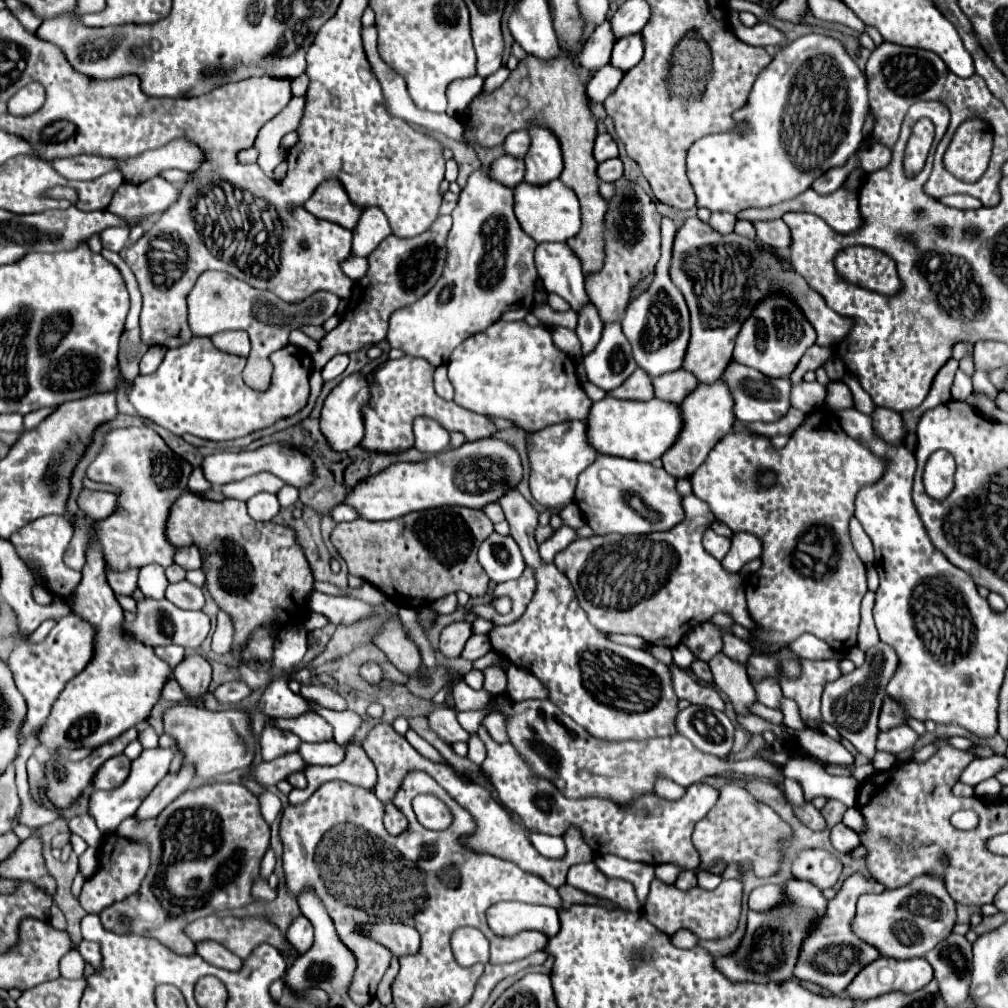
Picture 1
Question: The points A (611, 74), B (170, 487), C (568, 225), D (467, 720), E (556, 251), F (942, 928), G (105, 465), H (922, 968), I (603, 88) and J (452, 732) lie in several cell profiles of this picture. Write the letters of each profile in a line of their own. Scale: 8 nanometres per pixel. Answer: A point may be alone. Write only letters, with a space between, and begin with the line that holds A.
A I
B G
C
D
E
F
H
J

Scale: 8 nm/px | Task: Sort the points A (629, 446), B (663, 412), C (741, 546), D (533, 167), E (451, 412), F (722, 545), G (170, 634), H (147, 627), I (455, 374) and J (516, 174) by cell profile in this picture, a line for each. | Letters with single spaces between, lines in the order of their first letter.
A B
C
D
E
F
G H
I
J

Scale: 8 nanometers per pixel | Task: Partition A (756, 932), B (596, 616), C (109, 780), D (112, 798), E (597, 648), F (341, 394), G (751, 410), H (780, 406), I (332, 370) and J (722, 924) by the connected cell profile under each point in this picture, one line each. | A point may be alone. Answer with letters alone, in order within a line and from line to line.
A
B
C
D
E
F
G H
I
J

